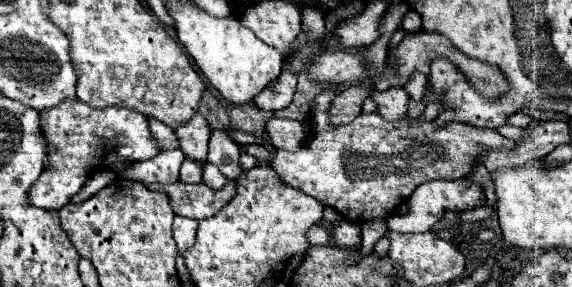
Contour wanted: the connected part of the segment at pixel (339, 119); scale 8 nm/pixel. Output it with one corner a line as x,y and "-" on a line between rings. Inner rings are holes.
364,83
364,85
348,87
340,95
336,95
330,105
330,123
346,125
346,123
354,121
354,117
360,113
362,103
370,91
372,91
372,85

